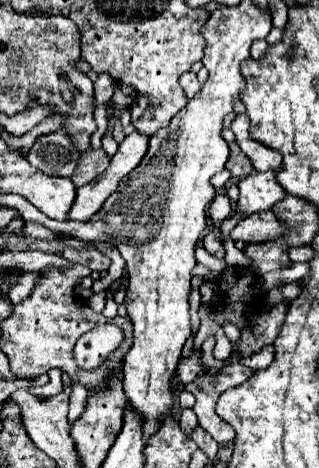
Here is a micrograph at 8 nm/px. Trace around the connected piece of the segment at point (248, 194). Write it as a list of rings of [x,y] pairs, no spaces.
[[[272,172],[250,174],[238,182],[238,188],[240,188],[240,196],[238,196],[234,214],[222,222],[224,238],[228,238],[228,232],[236,222],[240,222],[242,218],[254,212],[270,210],[270,206],[274,206],[278,200],[286,196],[284,188],[280,188],[276,178],[272,178]]]

